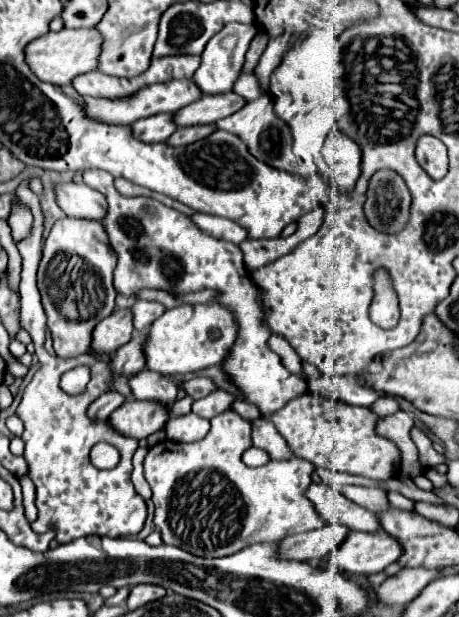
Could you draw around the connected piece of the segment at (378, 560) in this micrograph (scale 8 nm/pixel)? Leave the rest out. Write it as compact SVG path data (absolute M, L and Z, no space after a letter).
M380 530L374 534L368 532L350 532L348 538L344 540L344 544L340 544L334 552L332 552L332 562L338 566L340 572L346 574L376 574L382 572L388 564L396 562L402 556L402 546L400 542L396 542L396 538L392 538L388 532Z

